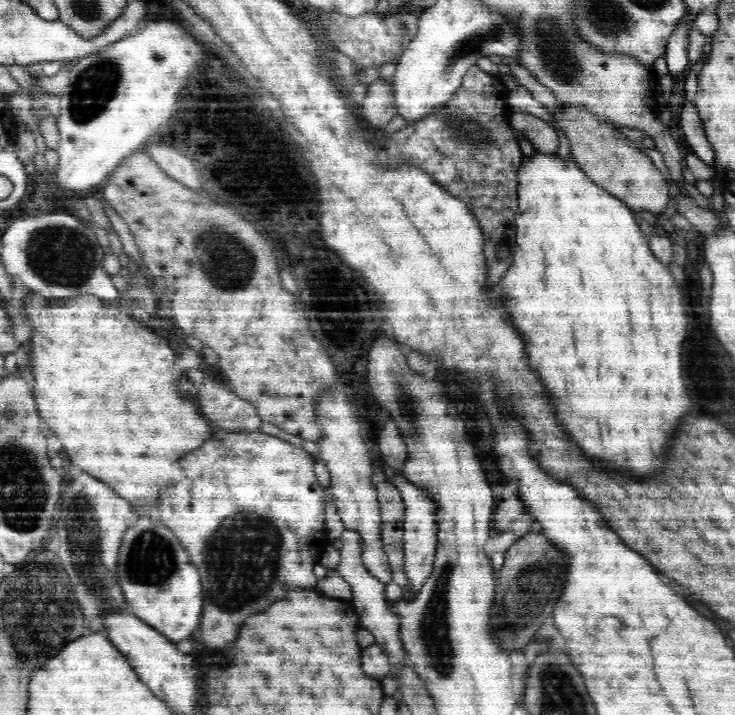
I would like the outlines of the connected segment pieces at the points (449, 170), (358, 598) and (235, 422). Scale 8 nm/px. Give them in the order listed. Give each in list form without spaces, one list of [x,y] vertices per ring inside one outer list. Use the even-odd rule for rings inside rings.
[[[473,65],[458,92],[442,108],[420,119],[418,132],[408,132],[408,148],[386,150],[384,158],[392,166],[402,162],[420,166],[428,172],[428,178],[436,180],[434,183],[468,204],[466,207],[486,236],[486,260],[490,268],[488,286],[504,276],[516,252],[518,172],[525,157],[514,128],[508,123],[514,111],[507,106],[509,94],[500,74],[488,74]],[[472,130],[480,130],[482,136],[472,140]]]
[[[344,529],[339,537],[338,550],[340,552],[340,564],[336,568],[337,573],[350,584],[352,589],[352,600],[350,601],[356,610],[359,623],[362,628],[369,630],[376,639],[376,643],[388,653],[390,659],[389,675],[396,675],[399,678],[399,672],[410,663],[407,652],[400,638],[400,625],[398,624],[398,616],[396,611],[388,607],[385,591],[386,585],[380,582],[378,578],[374,578],[369,570],[364,568],[361,561],[362,555],[362,539],[357,532]]]
[[[202,369],[183,370],[198,392],[199,412],[212,423],[212,427],[228,432],[255,432],[262,426],[257,409],[250,402],[234,394],[229,387],[208,382],[207,374]]]

